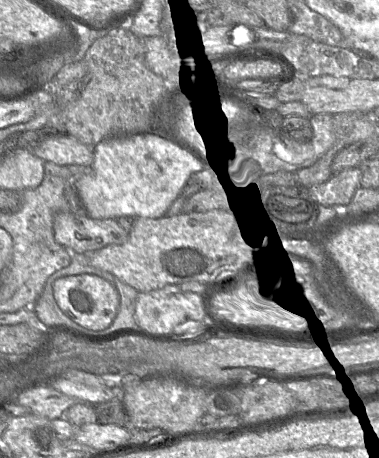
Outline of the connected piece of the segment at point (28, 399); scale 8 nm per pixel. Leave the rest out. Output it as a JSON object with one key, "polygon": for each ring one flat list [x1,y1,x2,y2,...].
{"polygon":[[53,386,33,388,24,392,18,399,18,405,48,419,63,417,65,411,77,402,80,401,61,393]]}

